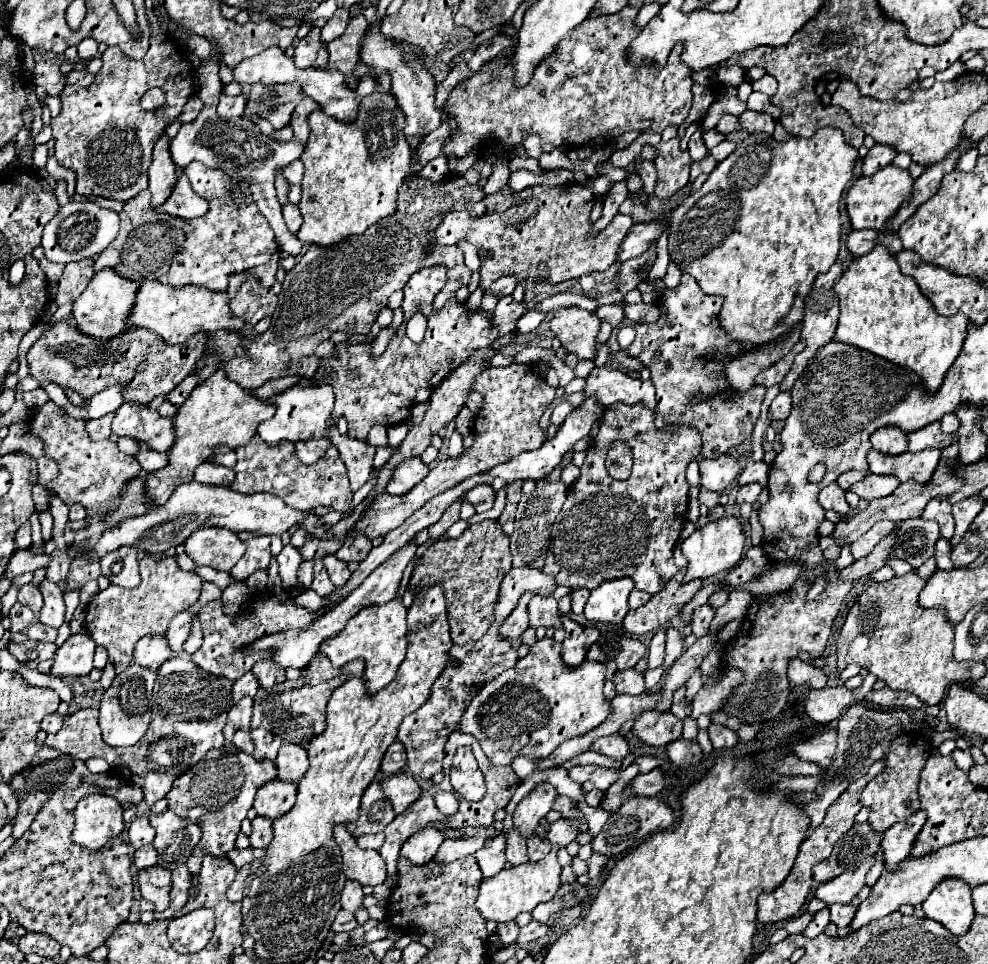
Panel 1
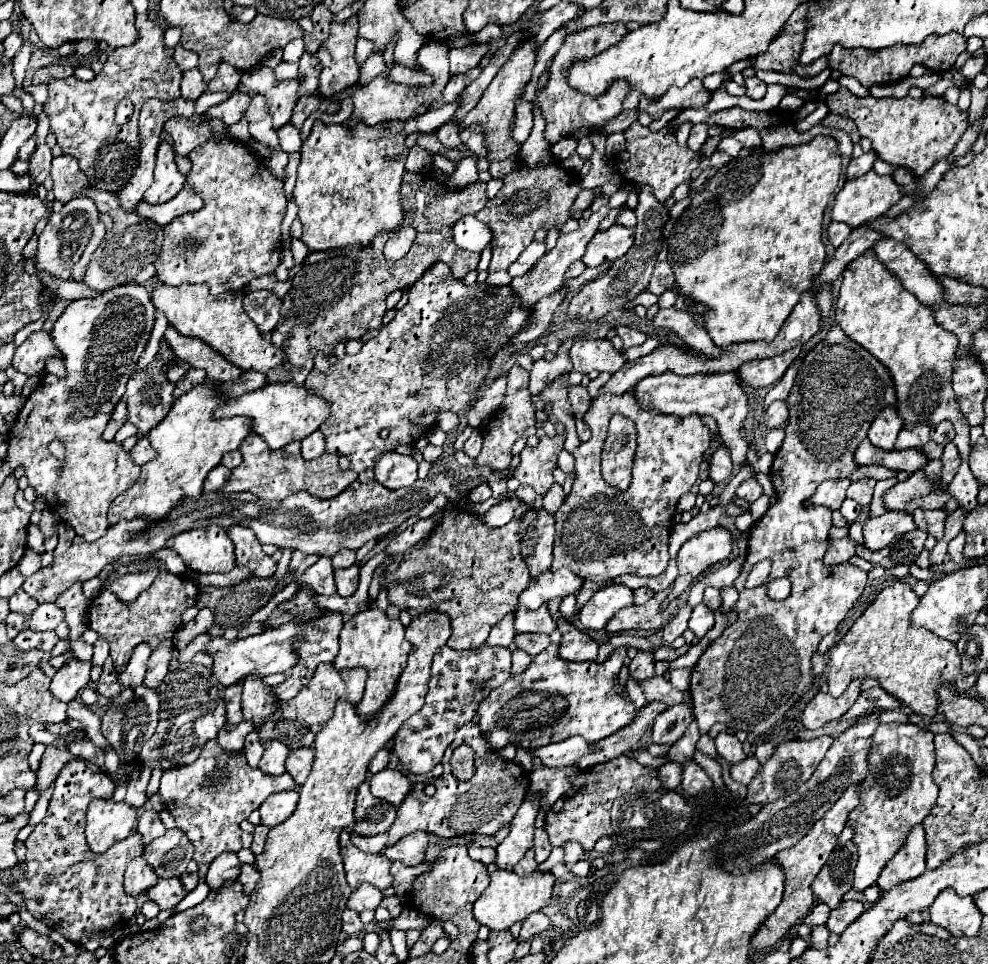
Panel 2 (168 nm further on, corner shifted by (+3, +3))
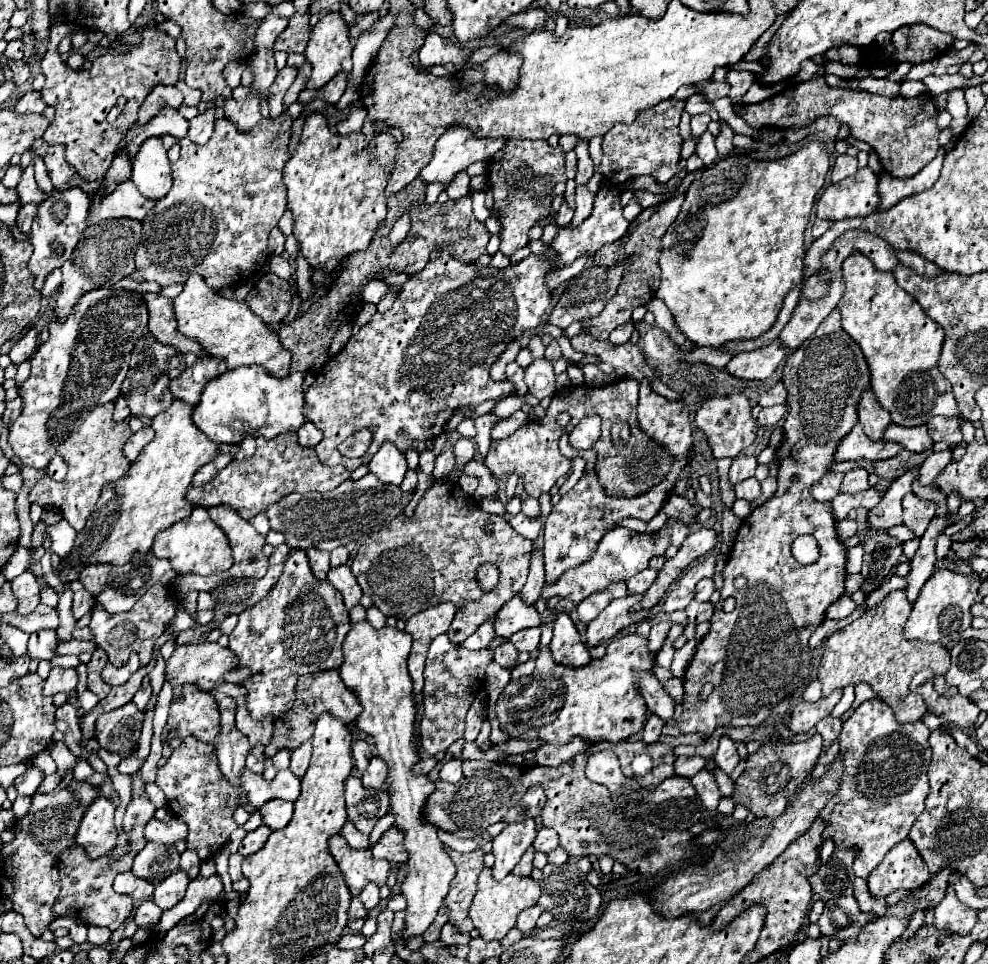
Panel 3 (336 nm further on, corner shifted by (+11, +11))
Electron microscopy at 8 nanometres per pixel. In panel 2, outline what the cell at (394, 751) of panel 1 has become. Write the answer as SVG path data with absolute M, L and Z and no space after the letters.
M380 749L380 751L378 751L378 753L372 757L372 761L370 761L370 765L368 765L368 771L374 775L374 773L378 773L378 771L386 769L388 759L390 759L388 749Z

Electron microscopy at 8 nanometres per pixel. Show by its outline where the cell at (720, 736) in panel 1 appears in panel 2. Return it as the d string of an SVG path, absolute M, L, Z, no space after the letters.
M722 731L716 737L716 749L718 749L718 755L722 755L728 763L740 763L746 759L742 751L742 743L736 739L736 735L730 735L726 731Z

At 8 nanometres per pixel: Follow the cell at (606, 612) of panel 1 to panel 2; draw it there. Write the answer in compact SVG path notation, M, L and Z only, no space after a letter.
M608 585L600 591L596 591L592 595L592 599L582 607L582 611L578 613L580 623L586 629L594 629L600 631L606 627L608 619L622 607L632 605L634 603L634 595L632 589L626 585Z

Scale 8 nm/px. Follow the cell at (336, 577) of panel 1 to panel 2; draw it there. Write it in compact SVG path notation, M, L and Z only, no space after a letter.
M352 565L348 569L336 569L334 571L336 587L340 597L350 597L358 589L358 579L360 579L360 565Z

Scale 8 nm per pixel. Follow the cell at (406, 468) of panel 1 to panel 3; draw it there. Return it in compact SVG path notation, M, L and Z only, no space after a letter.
M384 443L378 453L368 463L370 473L374 473L382 483L400 485L404 481L404 475L408 471L406 457L402 451L398 451L392 443Z

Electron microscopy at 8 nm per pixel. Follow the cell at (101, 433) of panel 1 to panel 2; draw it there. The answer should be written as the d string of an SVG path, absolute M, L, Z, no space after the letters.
M120 401L120 403L116 405L114 413L112 413L112 419L110 419L110 423L108 423L108 429L104 431L104 439L106 439L106 441L112 441L114 435L118 433L118 429L126 423L126 419L128 419L128 409L126 409L124 401Z

